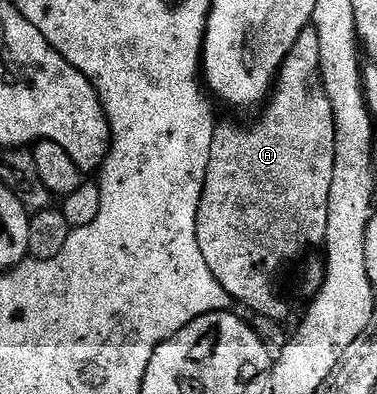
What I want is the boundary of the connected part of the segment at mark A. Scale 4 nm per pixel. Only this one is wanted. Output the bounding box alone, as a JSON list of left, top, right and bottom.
[196,27,336,322]

